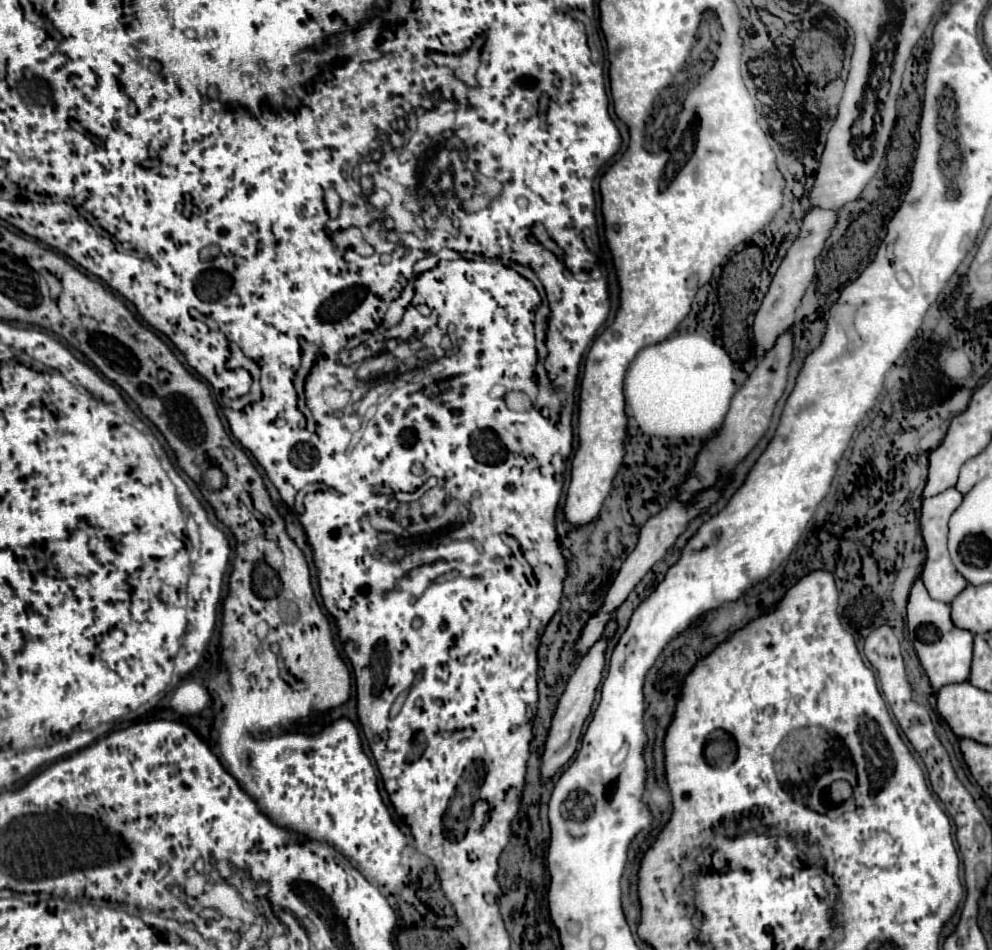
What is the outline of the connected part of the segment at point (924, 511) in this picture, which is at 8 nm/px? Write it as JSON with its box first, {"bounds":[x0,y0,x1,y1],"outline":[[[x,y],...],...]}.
{"bounds":[921,488,967,604],"outline":[[[949,488],[937,496],[925,498],[923,508],[921,508],[921,534],[923,534],[925,550],[927,550],[921,580],[931,598],[947,602],[947,604],[967,586],[967,580],[955,570],[955,566],[949,558],[949,552],[947,552],[947,522],[949,522],[949,516],[959,508],[961,502],[963,502],[963,494],[959,494],[955,488]]]}

